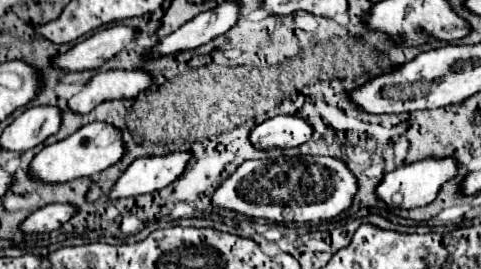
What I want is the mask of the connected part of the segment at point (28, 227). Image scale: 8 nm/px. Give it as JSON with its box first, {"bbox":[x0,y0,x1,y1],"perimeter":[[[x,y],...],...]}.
{"bbox":[21,203,77,233],"perimeter":[[[51,203],[41,209],[37,209],[33,215],[29,215],[21,229],[23,233],[47,233],[59,229],[63,223],[67,223],[77,213],[77,207],[71,203]]]}

